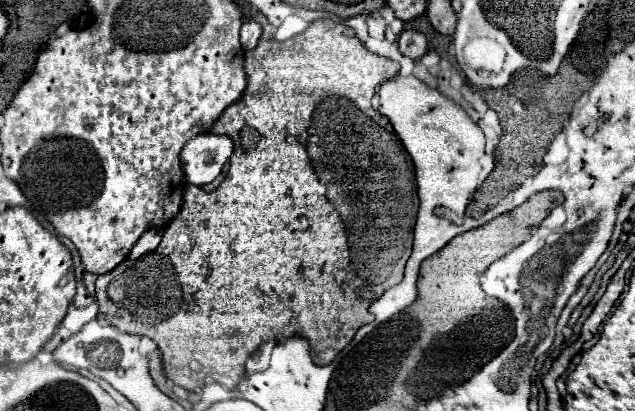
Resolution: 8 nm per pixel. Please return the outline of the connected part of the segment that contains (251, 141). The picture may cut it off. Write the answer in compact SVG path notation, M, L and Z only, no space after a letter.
M317 20L305 32L285 42L273 38L271 40L261 38L255 50L245 52L245 72L247 72L245 96L239 102L231 104L219 116L219 120L213 124L211 130L215 134L229 136L235 144L235 152L229 160L229 172L225 180L211 194L205 194L197 186L187 186L183 194L181 210L165 228L161 244L147 256L141 256L139 260L131 260L131 258L123 260L111 272L101 274L95 282L97 288L95 300L99 304L99 318L107 320L111 326L119 328L121 332L149 336L163 354L163 366L167 378L171 378L177 386L185 390L201 388L207 380L215 380L229 390L237 388L239 380L245 374L245 360L261 344L269 342L271 338L287 338L293 334L309 336L313 346L313 360L317 364L329 364L353 340L353 336L361 326L371 324L375 320L375 316L369 314L369 306L385 290L397 286L403 280L403 268L411 256L397 252L387 254L387 250L393 248L393 234L403 232L403 222L409 222L409 218L417 216L419 200L417 200L413 162L407 150L401 146L399 136L395 134L389 120L371 106L371 98L379 88L379 84L393 78L399 72L399 62L369 52L359 42L359 38L341 22Z

